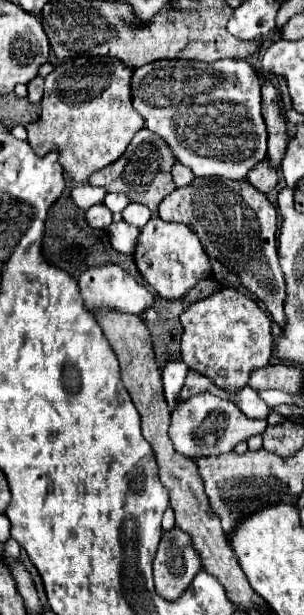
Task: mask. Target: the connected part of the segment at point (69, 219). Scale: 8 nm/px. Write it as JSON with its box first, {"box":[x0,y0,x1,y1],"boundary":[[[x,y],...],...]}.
{"box":[42,188,140,280],"boundary":[[[66,188],[60,196],[60,200],[48,210],[48,218],[46,218],[46,230],[44,230],[44,240],[42,240],[42,254],[44,260],[50,266],[56,266],[64,272],[68,272],[70,276],[78,278],[82,272],[86,272],[88,268],[94,266],[104,266],[104,264],[118,264],[122,266],[130,276],[134,276],[138,280],[140,272],[136,270],[136,264],[132,260],[132,256],[128,254],[120,254],[112,248],[110,238],[104,230],[96,230],[90,228],[84,220],[84,210],[80,210],[72,200],[70,200],[70,190]]]}

